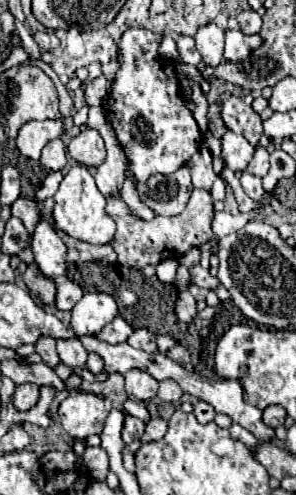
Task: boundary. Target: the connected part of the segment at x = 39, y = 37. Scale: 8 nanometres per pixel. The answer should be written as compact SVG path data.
M47 28L45 30L37 30L33 36L35 36L35 40L37 40L41 50L55 50L59 46L59 38Z

